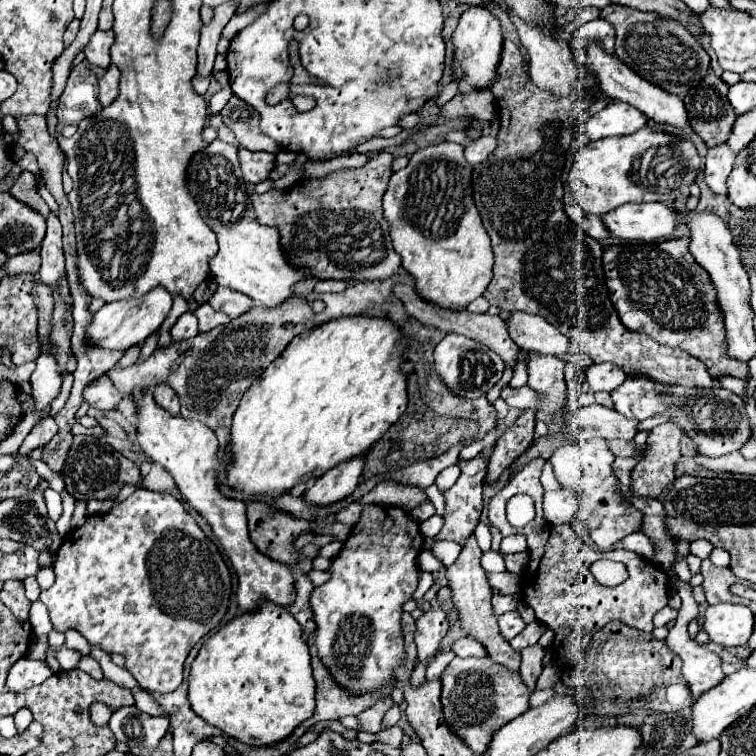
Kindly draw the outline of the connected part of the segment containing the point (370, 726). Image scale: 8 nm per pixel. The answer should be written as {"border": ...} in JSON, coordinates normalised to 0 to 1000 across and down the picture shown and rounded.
{"border":[[[509,921],[504,923],[496,934],[491,934],[488,939],[478,942],[472,947],[475,952],[475,960],[478,960],[478,968],[488,968],[488,971],[499,971],[504,966],[504,952],[507,952],[507,944],[520,934],[522,929],[517,926],[517,921]]]}

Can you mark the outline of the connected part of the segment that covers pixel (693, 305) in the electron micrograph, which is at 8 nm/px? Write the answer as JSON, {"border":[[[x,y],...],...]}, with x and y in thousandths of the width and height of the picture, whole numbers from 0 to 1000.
{"border":[[[911,315],[813,323],[798,333],[800,373],[806,394],[832,437],[858,442],[864,431],[877,431],[877,455],[901,460],[935,481],[938,495],[967,495],[991,503],[991,481],[962,468],[959,426],[948,405],[946,378],[933,354],[911,333]]]}

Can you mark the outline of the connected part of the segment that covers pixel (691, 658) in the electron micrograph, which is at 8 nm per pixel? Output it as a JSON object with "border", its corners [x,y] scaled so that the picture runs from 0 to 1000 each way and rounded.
{"border":[[[894,766],[896,786],[902,794],[902,800],[897,807],[897,813],[894,817],[893,828],[885,833],[882,844],[880,844],[880,852],[903,873],[903,884],[901,884],[901,892],[903,897],[909,899],[911,905],[911,913],[917,918],[917,923],[925,923],[933,913],[948,907],[954,899],[956,899],[956,886],[954,886],[954,870],[935,860],[933,854],[925,854],[919,847],[914,847],[914,841],[910,837],[910,825],[914,821],[914,817],[922,817],[925,812],[925,799],[919,796],[915,786],[915,776],[913,772],[903,770],[899,766]]]}

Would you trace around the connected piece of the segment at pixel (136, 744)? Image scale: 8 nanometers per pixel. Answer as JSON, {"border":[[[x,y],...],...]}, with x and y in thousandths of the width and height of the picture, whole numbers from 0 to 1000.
{"border":[[[160,934],[149,942],[144,963],[171,989],[205,989],[224,963],[224,950],[197,947],[181,934]]]}

